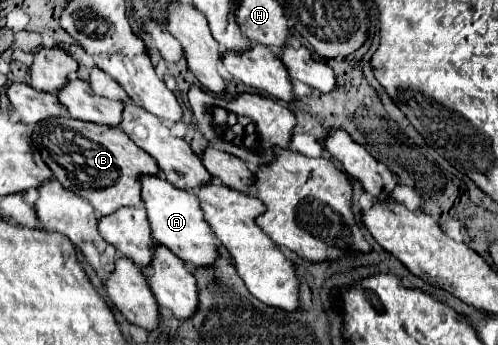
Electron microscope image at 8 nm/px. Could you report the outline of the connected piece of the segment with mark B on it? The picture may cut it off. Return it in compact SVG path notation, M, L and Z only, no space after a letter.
M49 119L49 123L35 125L33 143L37 143L37 149L41 151L41 155L45 155L45 163L49 163L49 167L53 169L55 179L59 179L59 183L65 189L89 201L99 217L111 215L121 207L139 205L141 203L139 177L161 173L157 161L147 151L137 147L123 131L109 131L107 127L97 127L95 123L81 123L75 119Z

